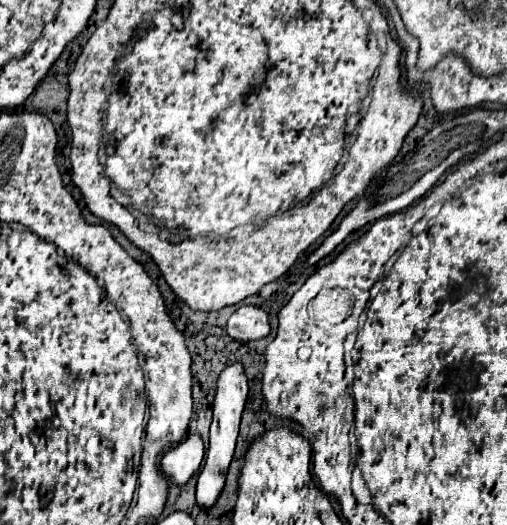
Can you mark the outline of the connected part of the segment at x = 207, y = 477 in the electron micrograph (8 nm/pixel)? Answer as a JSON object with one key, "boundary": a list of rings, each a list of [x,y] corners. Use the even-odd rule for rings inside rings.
{"boundary":[[[235,362],[235,364],[227,366],[219,374],[219,380],[217,380],[217,394],[215,394],[215,402],[213,402],[213,422],[211,422],[207,458],[205,458],[205,466],[201,468],[199,478],[197,478],[197,502],[205,508],[211,508],[223,490],[225,474],[227,474],[229,462],[233,460],[233,452],[235,452],[235,442],[237,442],[237,434],[239,434],[239,422],[241,422],[241,414],[245,408],[245,400],[247,400],[247,376],[245,376],[243,364]]]}

